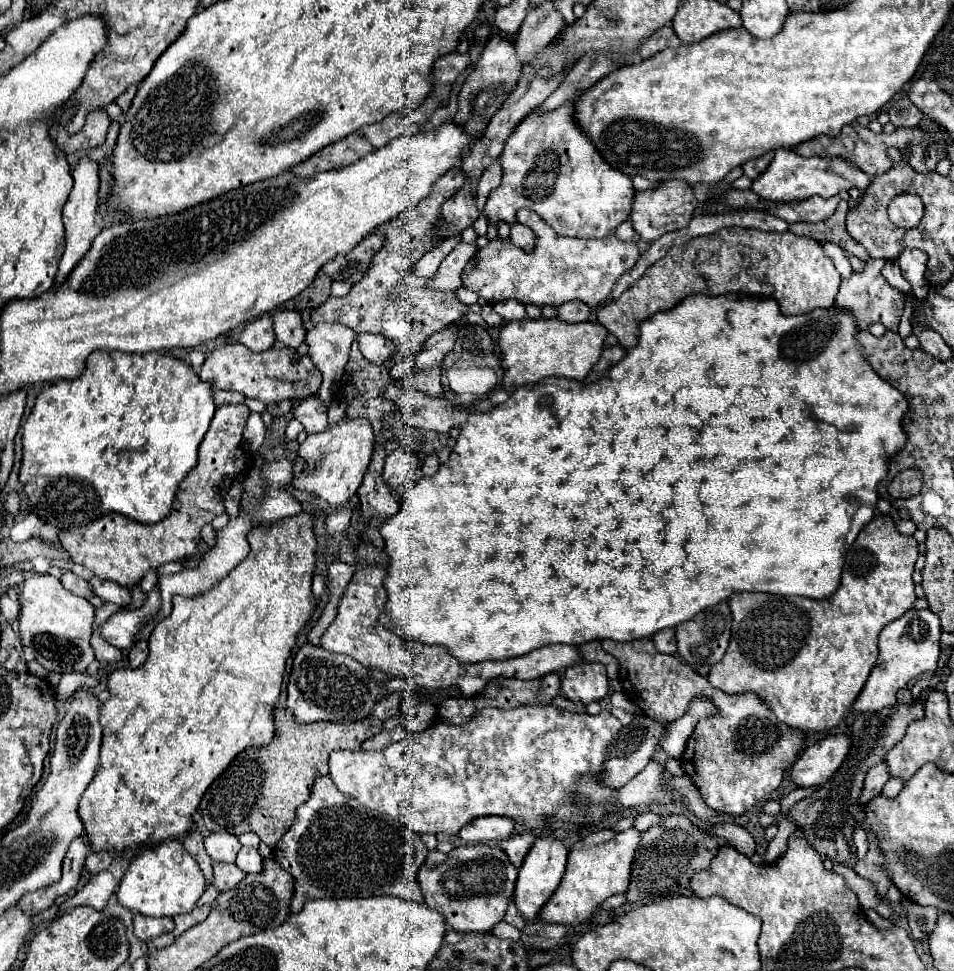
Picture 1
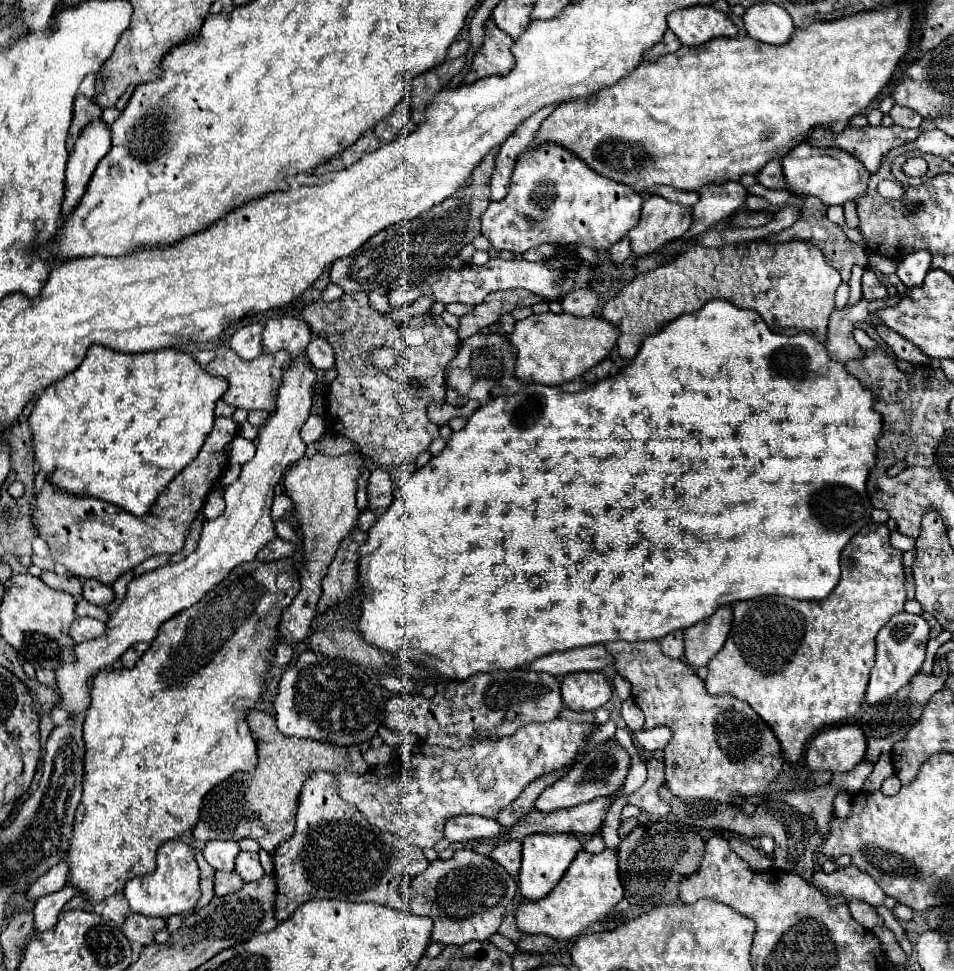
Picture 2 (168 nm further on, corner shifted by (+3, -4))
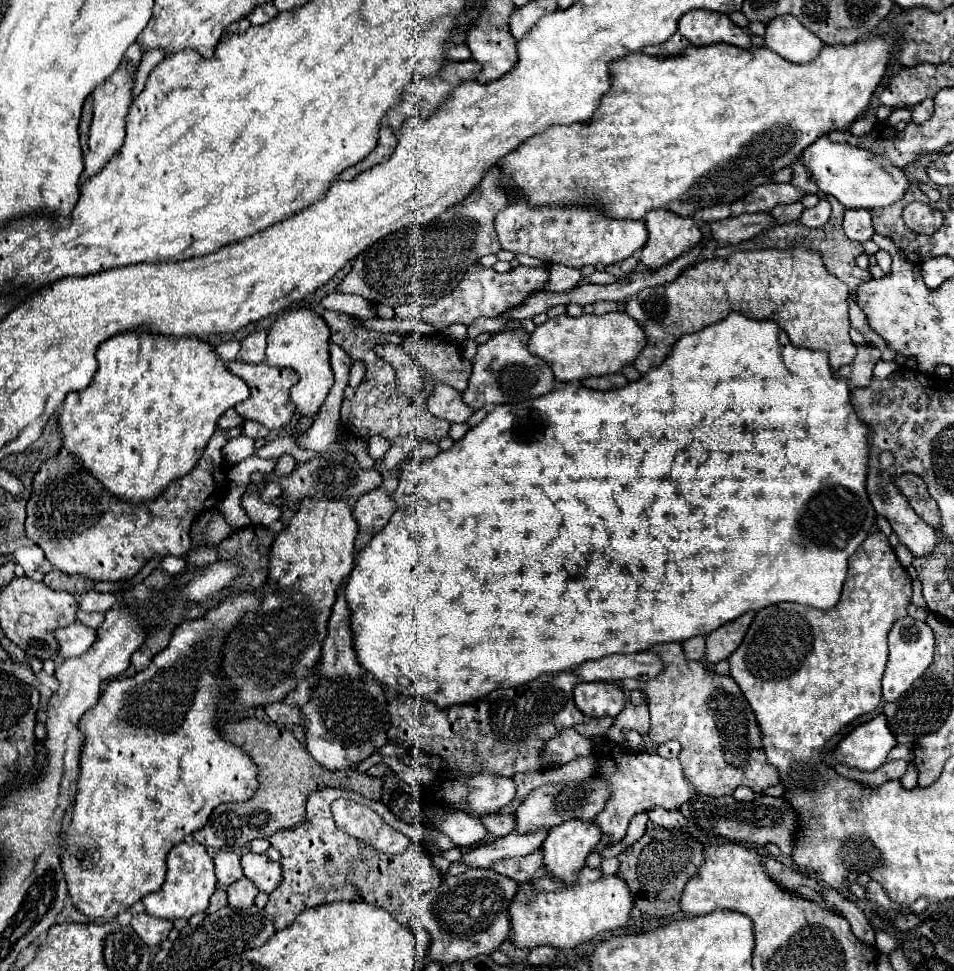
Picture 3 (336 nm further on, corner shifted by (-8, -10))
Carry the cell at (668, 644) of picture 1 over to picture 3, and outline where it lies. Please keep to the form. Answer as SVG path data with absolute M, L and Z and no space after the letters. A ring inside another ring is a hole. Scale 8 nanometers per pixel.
M694 636L686 642L682 642L682 648L684 648L684 654L688 654L690 660L700 660L706 652L706 638L704 636Z

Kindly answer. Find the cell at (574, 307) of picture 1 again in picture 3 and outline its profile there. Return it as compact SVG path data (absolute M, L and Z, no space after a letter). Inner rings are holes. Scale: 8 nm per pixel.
M594 302L584 306L586 314L608 314L608 312L616 312L618 304L616 302Z

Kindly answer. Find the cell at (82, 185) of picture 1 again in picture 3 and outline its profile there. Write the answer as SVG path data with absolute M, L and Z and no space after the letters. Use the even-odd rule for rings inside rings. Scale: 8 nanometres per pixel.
M122 60L122 64L118 66L118 70L108 78L110 84L106 84L106 80L102 84L98 84L92 92L94 96L94 118L92 118L92 126L90 126L90 150L84 156L84 172L80 180L90 178L96 170L100 170L106 160L110 156L116 154L116 150L120 150L120 144L124 142L124 132L126 132L126 116L128 110L132 106L132 88L134 88L134 80L136 80L136 68L132 68L126 60Z

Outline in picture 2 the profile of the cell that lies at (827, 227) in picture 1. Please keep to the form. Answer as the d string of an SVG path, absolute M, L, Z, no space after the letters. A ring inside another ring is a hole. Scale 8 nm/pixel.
M805 198L803 210L801 210L801 218L797 218L797 222L791 228L785 228L779 234L771 234L767 240L769 242L791 242L791 240L807 240L807 242L813 242L825 254L825 258L829 258L829 264L833 268L837 268L839 274L841 274L841 278L847 282L849 276L851 276L851 268L855 264L861 266L861 268L867 268L867 254L865 254L865 248L861 244L851 242L843 234L843 230L827 218L825 212L827 212L827 206L823 202L817 202L817 198Z

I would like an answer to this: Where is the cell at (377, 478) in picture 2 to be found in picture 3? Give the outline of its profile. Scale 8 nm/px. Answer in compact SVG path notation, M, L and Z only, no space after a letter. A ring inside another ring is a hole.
M376 488L360 496L352 506L352 516L356 516L358 532L370 536L374 536L384 528L392 512L394 512L394 502L382 488Z

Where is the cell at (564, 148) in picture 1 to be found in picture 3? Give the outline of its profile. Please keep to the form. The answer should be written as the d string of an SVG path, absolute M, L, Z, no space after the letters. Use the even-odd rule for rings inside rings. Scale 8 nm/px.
M526 200L508 204L496 216L496 232L504 250L528 254L548 264L564 264L570 268L582 266L610 266L638 254L646 244L644 224L636 220L606 218L594 208L534 208Z

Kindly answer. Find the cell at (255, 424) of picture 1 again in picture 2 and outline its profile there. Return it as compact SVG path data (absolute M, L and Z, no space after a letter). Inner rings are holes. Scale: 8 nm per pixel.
M239 434L229 444L229 460L235 462L235 464L249 462L249 458L253 458L253 454L255 454L255 444L251 440L239 436Z

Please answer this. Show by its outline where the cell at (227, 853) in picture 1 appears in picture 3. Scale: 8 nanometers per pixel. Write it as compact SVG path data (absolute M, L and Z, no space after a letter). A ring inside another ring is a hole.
M218 852L214 858L214 874L220 886L228 888L232 882L240 880L242 874L242 866L240 866L240 854L234 852Z

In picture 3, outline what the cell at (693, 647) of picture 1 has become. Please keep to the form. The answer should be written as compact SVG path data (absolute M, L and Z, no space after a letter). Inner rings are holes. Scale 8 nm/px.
M748 612L736 620L720 626L712 634L708 634L706 636L706 662L716 664L716 662L728 658L740 646L752 620L754 620L754 612Z

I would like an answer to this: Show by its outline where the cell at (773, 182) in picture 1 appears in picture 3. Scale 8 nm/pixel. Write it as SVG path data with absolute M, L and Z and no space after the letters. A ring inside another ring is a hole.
M820 136L802 152L802 164L812 172L818 188L824 194L834 196L846 208L874 210L890 206L902 200L910 188L910 180L906 178L904 170L896 168L890 160L846 142L832 142L828 136Z

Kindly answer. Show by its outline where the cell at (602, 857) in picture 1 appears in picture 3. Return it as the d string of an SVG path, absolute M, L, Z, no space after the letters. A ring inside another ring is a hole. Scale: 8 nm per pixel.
M584 866L574 884L562 884L552 876L540 876L530 882L530 900L520 900L520 888L508 906L512 944L516 948L574 948L600 932L624 928L634 900L618 876L606 876L598 868Z

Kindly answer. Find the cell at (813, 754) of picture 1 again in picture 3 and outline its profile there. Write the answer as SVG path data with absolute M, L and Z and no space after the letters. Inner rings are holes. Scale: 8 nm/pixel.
M878 714L870 722L850 732L834 750L836 760L858 770L876 770L888 758L888 752L896 746L896 738L888 728L884 714Z

